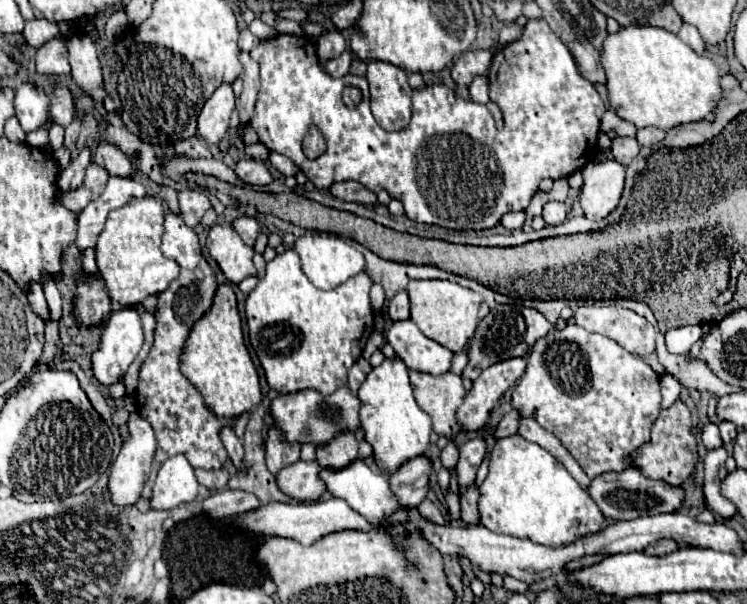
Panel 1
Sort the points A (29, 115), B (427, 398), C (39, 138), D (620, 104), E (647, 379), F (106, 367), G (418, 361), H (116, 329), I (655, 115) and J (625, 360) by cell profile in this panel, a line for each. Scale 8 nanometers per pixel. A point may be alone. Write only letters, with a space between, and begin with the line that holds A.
A
B
C
D I
E J
F H
G

